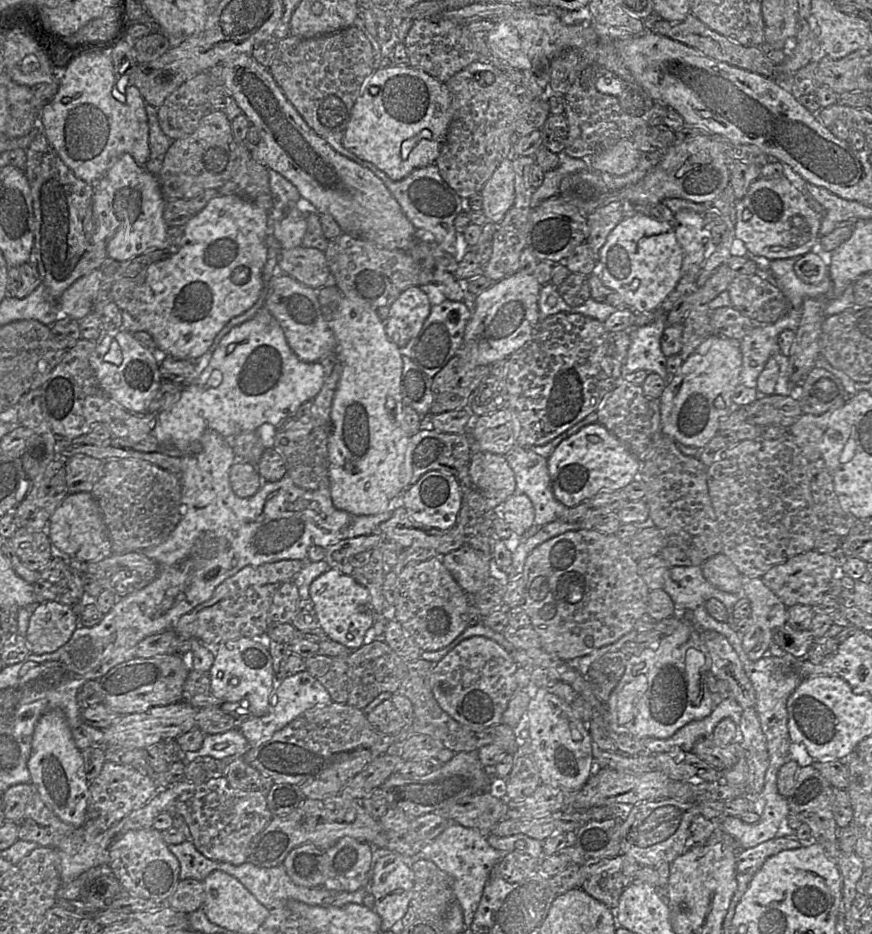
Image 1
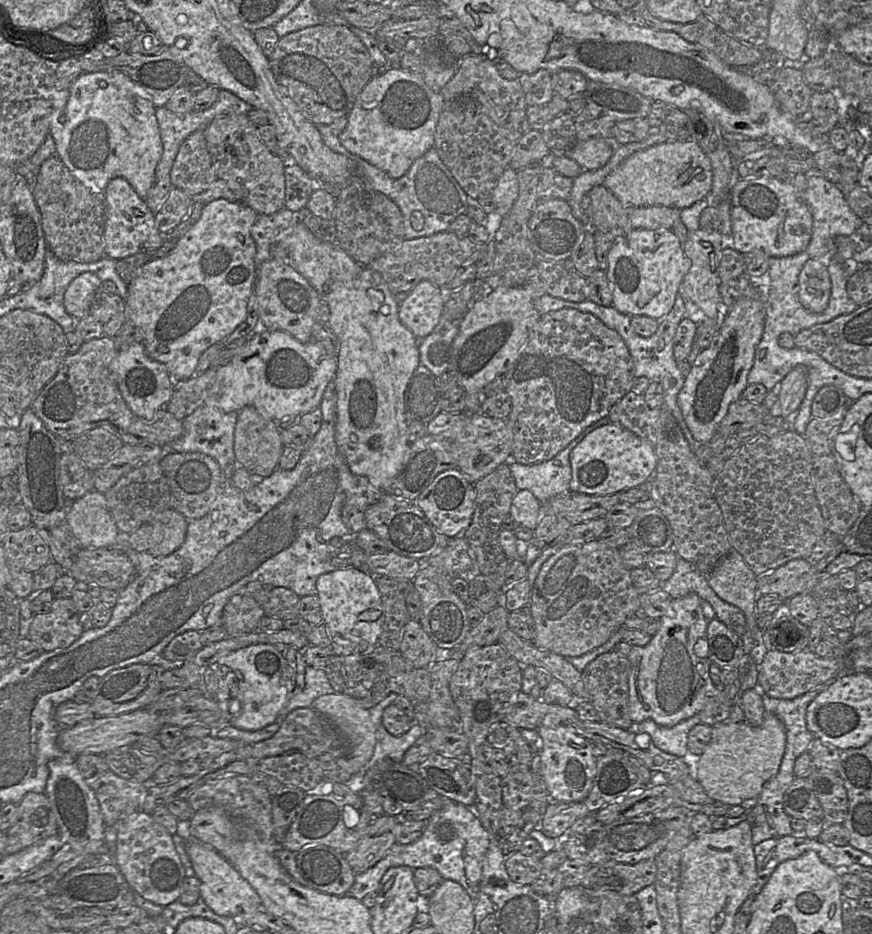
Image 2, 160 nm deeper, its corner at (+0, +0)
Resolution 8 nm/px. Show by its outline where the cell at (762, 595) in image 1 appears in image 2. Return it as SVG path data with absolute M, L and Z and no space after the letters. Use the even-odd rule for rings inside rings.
M696 593L672 599L669 611L660 618L660 628L645 646L633 645L628 658L631 662L629 680L629 714L634 723L651 719L657 724L672 727L679 722L698 714L709 701L736 700L741 687L741 677L729 685L715 685L710 677L709 645L707 625L701 599Z

